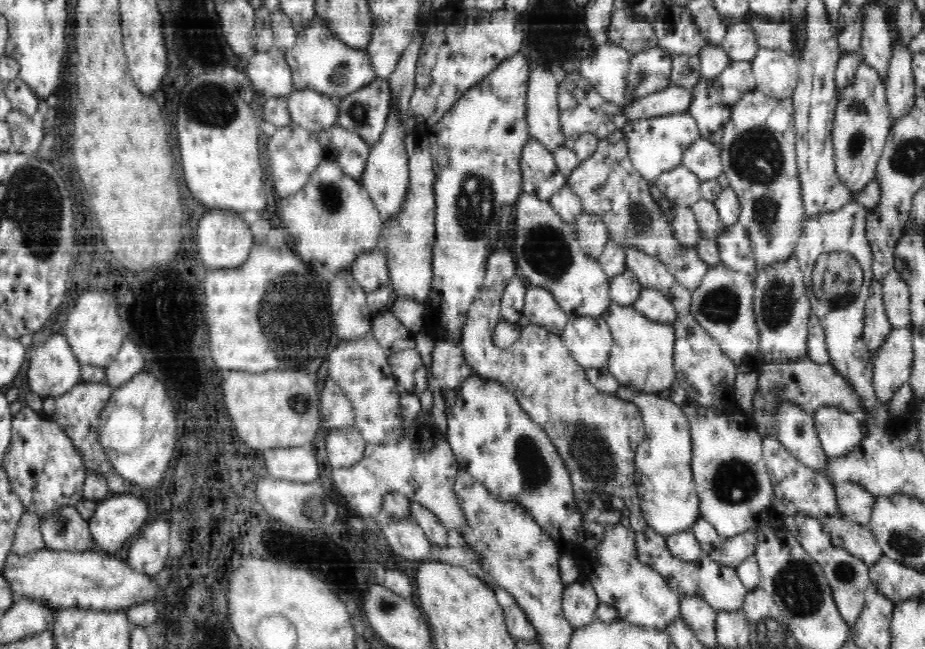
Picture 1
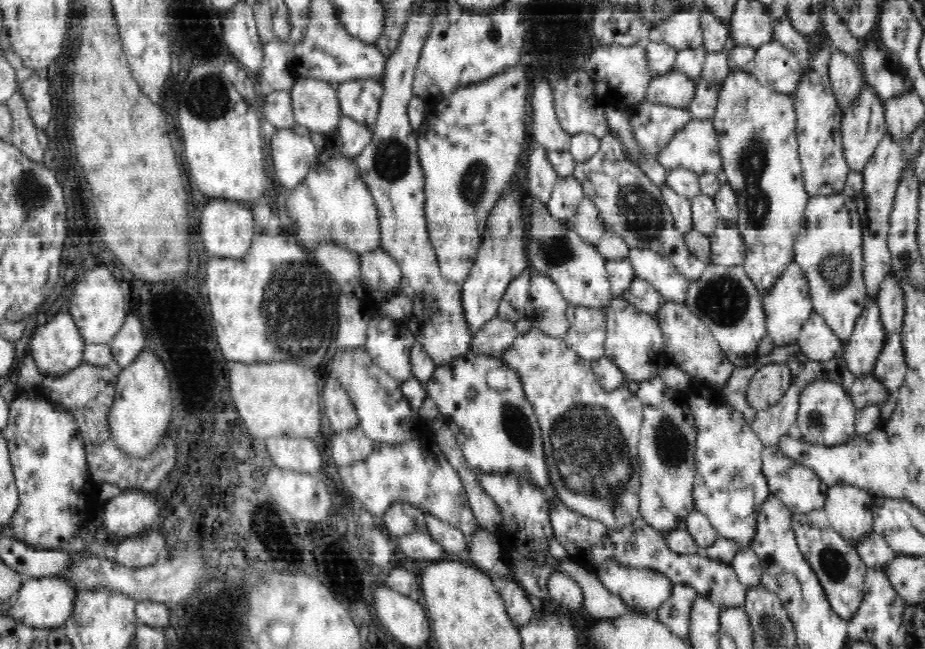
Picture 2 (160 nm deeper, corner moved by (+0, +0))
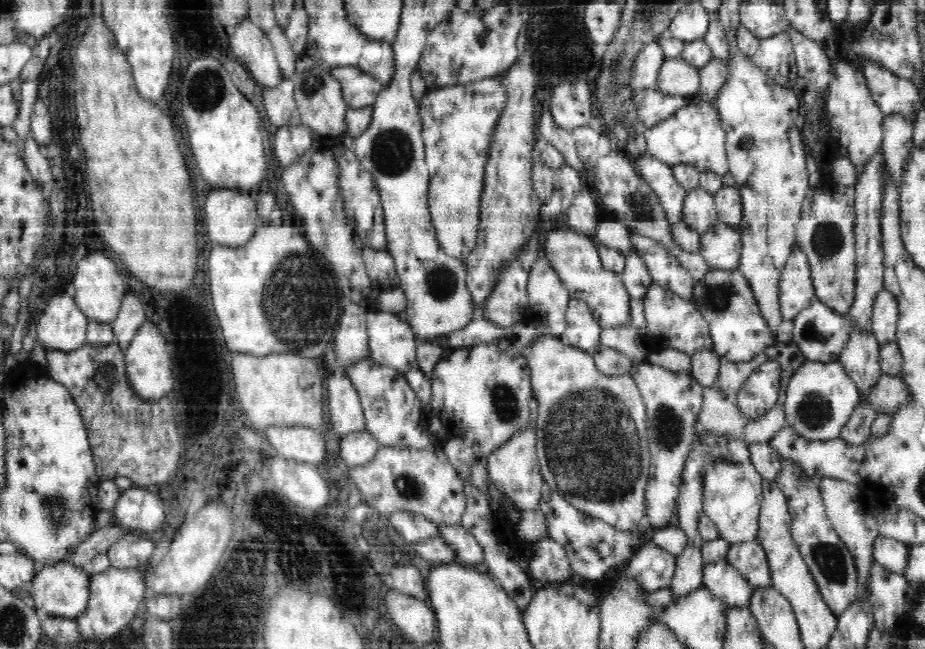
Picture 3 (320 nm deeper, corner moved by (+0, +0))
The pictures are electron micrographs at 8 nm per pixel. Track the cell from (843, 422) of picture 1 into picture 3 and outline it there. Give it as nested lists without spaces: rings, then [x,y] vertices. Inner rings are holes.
[[[806,359],[793,372],[786,387],[784,401],[786,426],[807,440],[840,439],[842,426],[846,426],[850,414],[861,403],[858,387],[845,372],[839,360],[816,362]]]

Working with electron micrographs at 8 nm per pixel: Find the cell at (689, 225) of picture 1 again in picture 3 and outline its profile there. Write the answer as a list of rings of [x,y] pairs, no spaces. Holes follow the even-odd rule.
[[[648,155],[634,158],[643,179],[659,197],[670,224],[679,224],[682,220],[683,206],[687,190],[676,182],[672,167]]]

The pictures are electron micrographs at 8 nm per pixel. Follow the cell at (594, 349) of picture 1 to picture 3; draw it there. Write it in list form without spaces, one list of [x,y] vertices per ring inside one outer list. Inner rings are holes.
[[[571,299],[567,306],[567,328],[558,337],[566,345],[590,352],[600,346],[602,330],[588,305]]]

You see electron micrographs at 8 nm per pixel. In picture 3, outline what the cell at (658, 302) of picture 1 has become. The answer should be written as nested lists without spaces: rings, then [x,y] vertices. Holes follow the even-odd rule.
[[[632,248],[626,255],[625,267],[623,268],[622,282],[631,300],[644,300],[650,290],[652,275],[644,266],[644,261],[637,256],[636,249]]]

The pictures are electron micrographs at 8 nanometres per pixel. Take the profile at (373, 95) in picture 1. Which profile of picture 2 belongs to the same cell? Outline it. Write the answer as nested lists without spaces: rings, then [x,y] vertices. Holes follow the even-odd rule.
[[[362,79],[336,86],[342,116],[372,128],[380,110],[383,86],[380,79]]]

